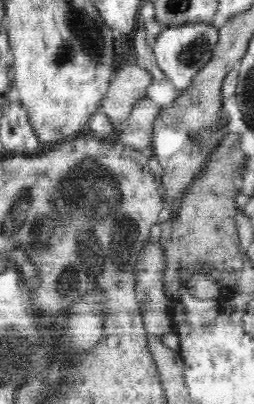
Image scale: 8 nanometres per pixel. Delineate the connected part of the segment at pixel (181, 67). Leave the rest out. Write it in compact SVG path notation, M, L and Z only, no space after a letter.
M189 21L186 25L170 25L163 28L155 40L153 51L158 68L172 80L174 88L186 90L192 84L192 78L213 58L213 50L219 39L219 30L207 21Z

